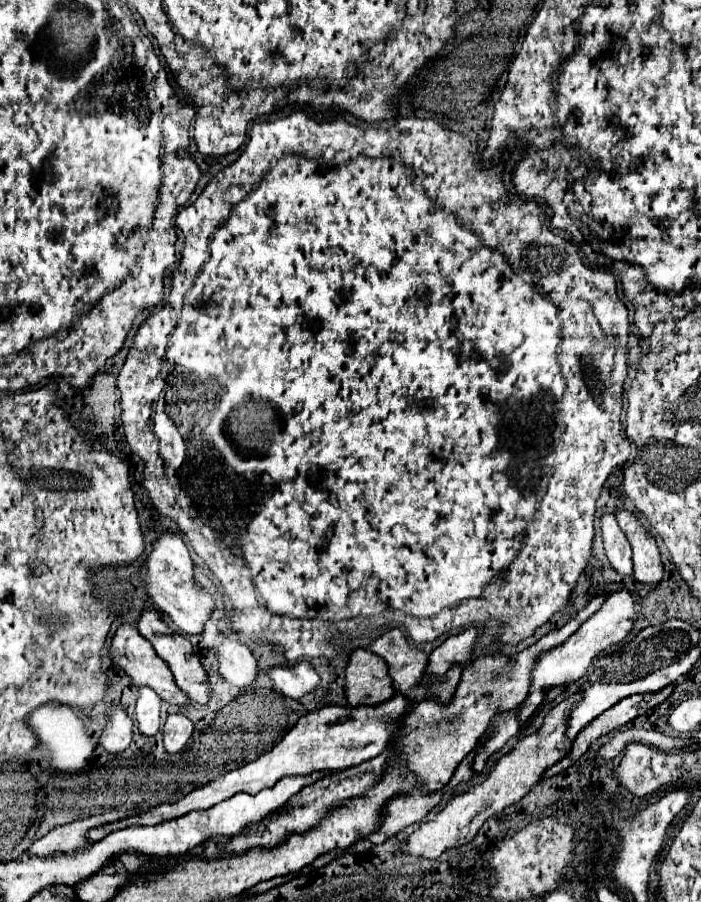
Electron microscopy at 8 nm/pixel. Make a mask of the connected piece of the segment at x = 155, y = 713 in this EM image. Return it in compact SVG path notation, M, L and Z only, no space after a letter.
M140 687L136 703L136 727L146 737L154 737L160 727L160 699L148 687Z

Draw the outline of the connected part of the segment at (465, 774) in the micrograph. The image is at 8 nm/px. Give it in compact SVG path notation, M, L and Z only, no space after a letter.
M472 753L458 765L458 769L456 769L456 773L454 773L454 777L452 777L452 781L448 783L448 787L456 787L458 783L462 783L462 781L468 781L474 773L472 773L472 769L470 769L470 761L472 761Z

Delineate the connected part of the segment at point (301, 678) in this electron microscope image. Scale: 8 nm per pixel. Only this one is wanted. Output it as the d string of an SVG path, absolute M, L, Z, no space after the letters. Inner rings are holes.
M308 661L290 665L290 667L272 667L268 671L274 685L290 699L302 699L320 685L320 675Z

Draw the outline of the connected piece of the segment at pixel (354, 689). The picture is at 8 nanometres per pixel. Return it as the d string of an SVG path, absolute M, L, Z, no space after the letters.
M356 649L346 667L346 697L352 707L376 707L392 699L398 691L388 675L388 665L382 657L366 649Z

